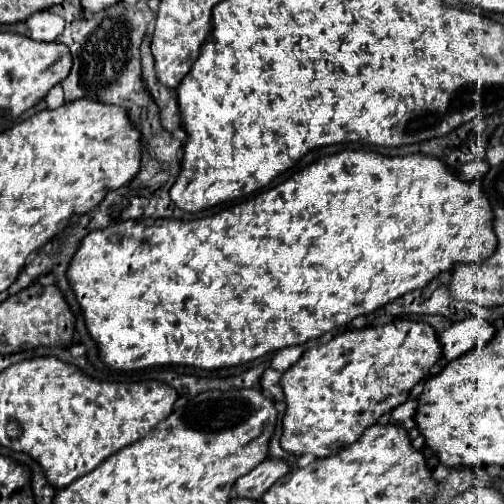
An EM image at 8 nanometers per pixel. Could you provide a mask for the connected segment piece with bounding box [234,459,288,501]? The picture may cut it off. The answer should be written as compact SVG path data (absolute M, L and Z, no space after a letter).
M266 459L234 483L234 493L236 497L258 501L286 473L288 473L288 463L280 459Z

